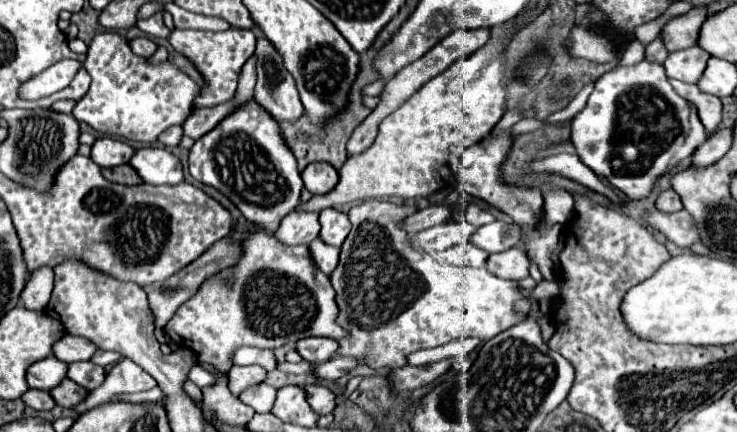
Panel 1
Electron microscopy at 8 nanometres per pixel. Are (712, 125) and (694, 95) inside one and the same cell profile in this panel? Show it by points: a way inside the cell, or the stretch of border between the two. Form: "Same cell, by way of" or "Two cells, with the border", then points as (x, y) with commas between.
Same cell, by way of (706, 109)

